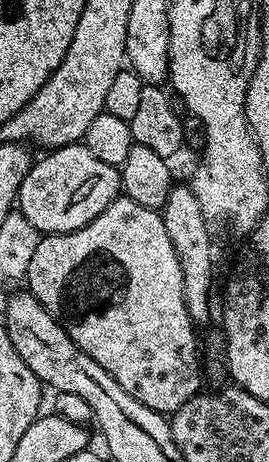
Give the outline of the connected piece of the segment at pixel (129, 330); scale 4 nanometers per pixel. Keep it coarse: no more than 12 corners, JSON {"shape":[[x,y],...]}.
{"shape":[[159,210],[42,235],[28,292],[132,399],[204,385]]}

